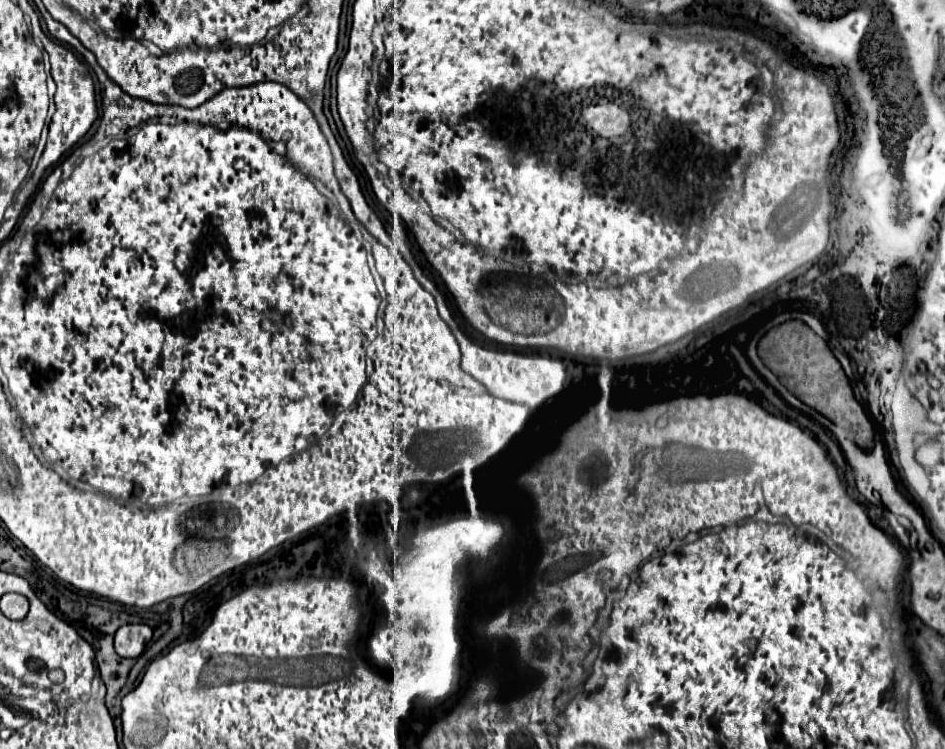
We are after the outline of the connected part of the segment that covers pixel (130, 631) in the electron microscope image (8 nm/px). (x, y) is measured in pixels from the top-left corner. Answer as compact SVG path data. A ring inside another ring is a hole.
M125 624L115 634L115 648L117 654L123 658L137 658L147 642L151 640L153 632L147 624Z

